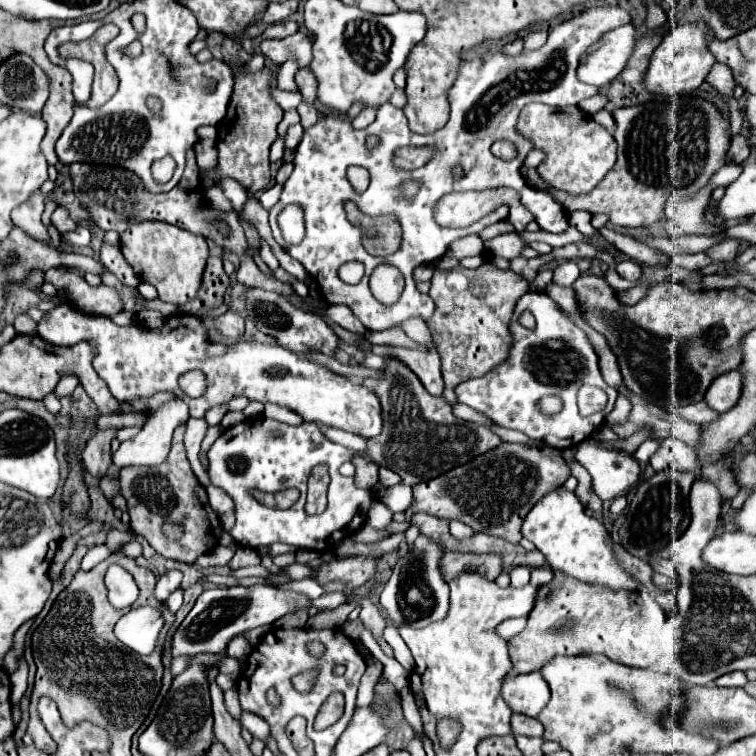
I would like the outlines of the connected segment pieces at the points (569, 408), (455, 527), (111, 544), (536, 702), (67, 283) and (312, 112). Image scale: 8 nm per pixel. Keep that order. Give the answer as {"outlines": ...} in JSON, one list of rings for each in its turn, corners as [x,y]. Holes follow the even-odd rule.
{"outlines":[[[[533,291],[525,293],[513,313],[511,319],[511,333],[513,333],[513,349],[511,357],[489,371],[479,379],[467,379],[455,387],[455,395],[459,403],[473,407],[475,411],[489,417],[493,423],[521,431],[531,439],[539,439],[555,449],[569,449],[577,443],[589,439],[607,419],[617,399],[617,391],[611,389],[599,371],[599,357],[589,341],[589,337],[563,313],[563,309],[545,293]],[[529,309],[537,321],[535,329],[523,327],[517,319],[519,315]],[[581,385],[595,385],[601,387],[609,401],[601,413],[583,417],[577,407],[577,393]],[[555,395],[563,401],[563,409],[555,415],[545,415],[539,409],[541,397]]],[[[451,521],[451,535],[455,537],[455,539],[467,539],[467,537],[471,537],[473,535],[473,531],[471,531],[471,527],[467,527],[465,523],[459,523],[459,521]]],[[[111,528],[108,533],[107,540],[105,544],[109,549],[115,551],[120,547],[122,544],[127,543],[134,539],[134,532],[129,530],[126,532],[119,531],[115,528]]],[[[533,671],[517,677],[507,677],[501,695],[507,699],[515,713],[537,717],[549,701],[549,687],[541,671]]],[[[65,267],[49,269],[45,271],[45,281],[57,285],[57,289],[65,289],[69,295],[69,305],[85,315],[111,317],[123,311],[121,295],[113,287],[107,287],[103,283],[99,287],[91,287],[77,271]]],[[[301,101],[301,105],[297,107],[297,111],[299,111],[299,115],[301,115],[301,125],[303,125],[305,129],[311,127],[311,123],[315,123],[315,119],[319,119],[317,109],[315,109],[311,103],[307,103],[307,101]]]]}

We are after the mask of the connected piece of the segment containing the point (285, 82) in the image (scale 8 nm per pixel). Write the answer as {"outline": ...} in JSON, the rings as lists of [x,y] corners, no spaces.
{"outline":[[[297,59],[285,61],[285,63],[279,67],[279,71],[277,71],[277,87],[279,87],[281,91],[297,91],[295,75],[297,75],[299,69],[301,69],[301,67],[299,67]]]}

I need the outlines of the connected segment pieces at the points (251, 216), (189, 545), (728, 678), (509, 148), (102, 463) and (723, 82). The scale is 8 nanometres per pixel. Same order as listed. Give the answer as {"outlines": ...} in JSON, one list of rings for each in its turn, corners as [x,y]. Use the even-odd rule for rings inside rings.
{"outlines":[[[[253,197],[247,201],[247,205],[245,205],[245,209],[243,209],[243,219],[249,221],[249,223],[253,223],[253,225],[257,227],[259,235],[261,235],[269,245],[273,245],[275,239],[273,239],[273,235],[271,235],[271,227],[269,227],[267,215],[269,215],[269,213],[267,213],[267,211],[261,207],[261,203],[255,201]]],[[[179,425],[173,433],[173,443],[171,443],[167,461],[157,467],[123,467],[119,473],[119,485],[121,485],[123,497],[127,499],[131,529],[137,535],[143,535],[159,555],[167,559],[177,559],[183,563],[195,563],[199,555],[209,553],[219,545],[221,521],[207,501],[205,487],[199,485],[199,479],[195,477],[187,461],[183,437],[185,437],[185,425]],[[165,523],[181,525],[183,537],[169,539],[163,533]]],[[[733,671],[727,675],[721,675],[719,679],[713,681],[713,685],[717,687],[743,687],[747,683],[747,677],[743,671]]],[[[495,141],[493,143],[493,147],[491,147],[491,151],[497,155],[497,157],[501,157],[501,159],[515,159],[517,157],[517,147],[515,147],[515,143],[511,143],[511,141]]],[[[105,429],[105,431],[99,431],[95,433],[89,441],[87,441],[87,447],[83,451],[83,461],[85,461],[85,467],[89,473],[93,475],[99,475],[103,477],[105,469],[109,467],[111,463],[111,439],[117,435],[117,429]]],[[[715,63],[711,73],[707,75],[707,83],[711,83],[719,93],[723,95],[733,95],[735,81],[731,81],[731,69],[725,63]]]]}

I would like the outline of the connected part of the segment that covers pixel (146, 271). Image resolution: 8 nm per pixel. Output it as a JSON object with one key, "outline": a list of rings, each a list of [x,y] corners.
{"outline":[[[143,221],[129,225],[127,231],[121,233],[121,251],[125,255],[125,261],[141,277],[141,281],[155,285],[161,301],[181,307],[197,299],[205,261],[209,255],[203,235],[195,235],[161,221]]]}

